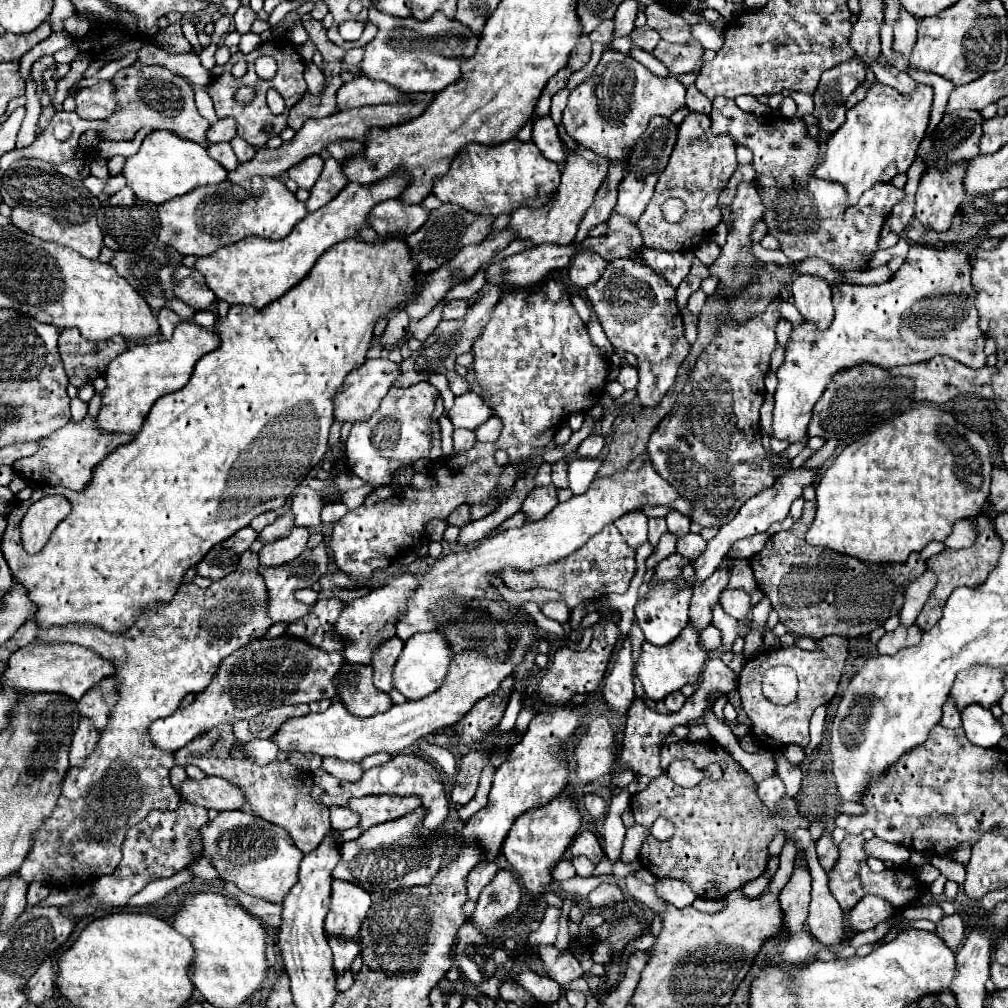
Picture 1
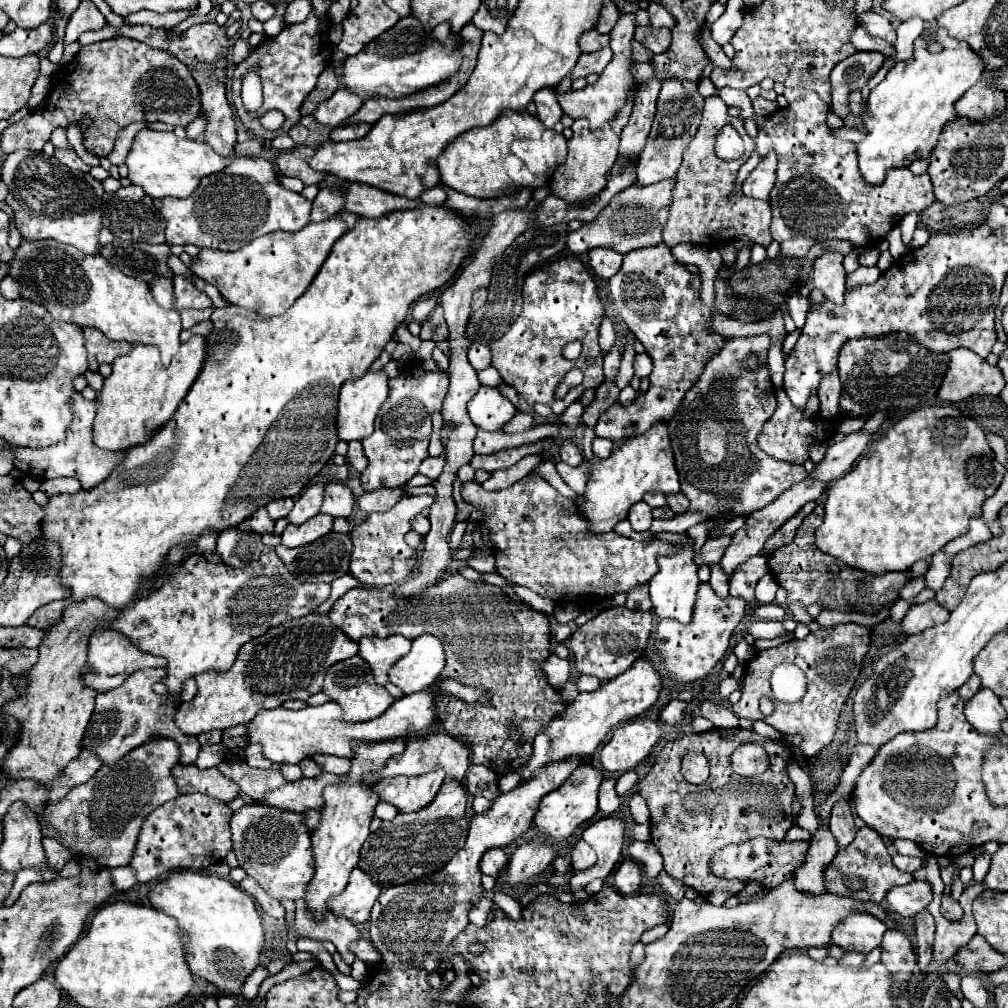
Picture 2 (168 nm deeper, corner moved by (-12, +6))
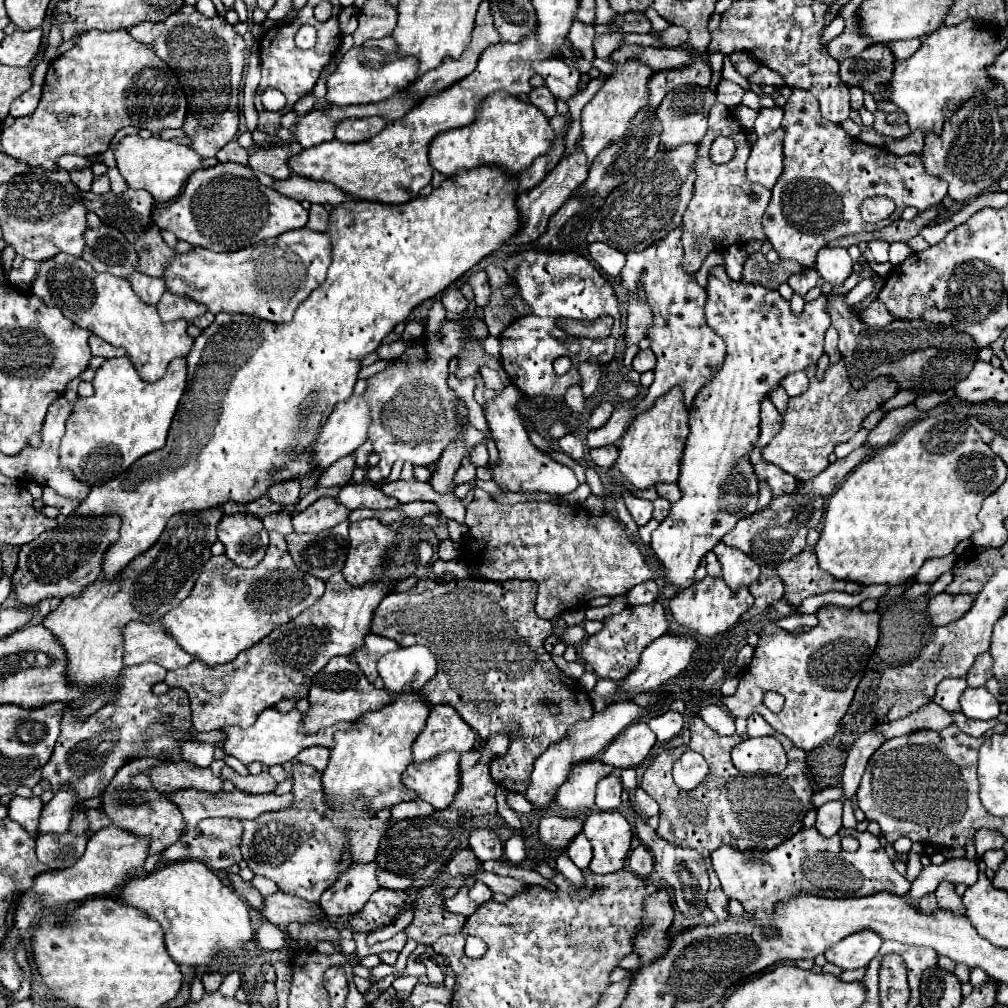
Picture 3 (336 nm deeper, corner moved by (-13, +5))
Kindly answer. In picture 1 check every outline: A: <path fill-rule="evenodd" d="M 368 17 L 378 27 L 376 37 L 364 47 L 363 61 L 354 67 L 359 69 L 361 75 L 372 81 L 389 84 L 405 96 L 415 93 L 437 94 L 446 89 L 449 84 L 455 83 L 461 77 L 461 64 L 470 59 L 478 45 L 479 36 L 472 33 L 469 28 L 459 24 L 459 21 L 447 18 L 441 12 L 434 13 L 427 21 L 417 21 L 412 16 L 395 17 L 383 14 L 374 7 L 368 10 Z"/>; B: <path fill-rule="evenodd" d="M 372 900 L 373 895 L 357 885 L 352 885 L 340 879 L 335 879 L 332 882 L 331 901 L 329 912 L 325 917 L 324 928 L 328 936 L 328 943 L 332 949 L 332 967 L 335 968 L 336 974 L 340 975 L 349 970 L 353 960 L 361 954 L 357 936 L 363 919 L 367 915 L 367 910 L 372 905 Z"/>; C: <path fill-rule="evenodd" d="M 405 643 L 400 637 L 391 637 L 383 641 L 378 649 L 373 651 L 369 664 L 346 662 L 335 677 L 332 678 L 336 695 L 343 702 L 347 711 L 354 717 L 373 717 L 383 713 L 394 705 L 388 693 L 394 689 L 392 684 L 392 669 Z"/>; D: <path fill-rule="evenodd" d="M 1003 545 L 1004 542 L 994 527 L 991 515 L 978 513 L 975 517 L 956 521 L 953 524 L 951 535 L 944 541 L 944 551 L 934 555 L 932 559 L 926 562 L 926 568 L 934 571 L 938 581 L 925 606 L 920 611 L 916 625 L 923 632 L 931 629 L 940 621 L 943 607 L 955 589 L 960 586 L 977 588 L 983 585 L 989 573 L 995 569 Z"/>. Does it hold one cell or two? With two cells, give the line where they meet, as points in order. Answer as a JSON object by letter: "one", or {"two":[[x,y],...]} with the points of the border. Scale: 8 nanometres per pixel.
{"A":"one","B":{"two":[[328,936],[342,936],[356,938]]},"C":{"two":[[367,664],[371,667],[372,683],[387,693]]},"D":{"two":[[975,517],[973,519],[977,531],[975,541],[968,547],[957,549],[944,548]]}}

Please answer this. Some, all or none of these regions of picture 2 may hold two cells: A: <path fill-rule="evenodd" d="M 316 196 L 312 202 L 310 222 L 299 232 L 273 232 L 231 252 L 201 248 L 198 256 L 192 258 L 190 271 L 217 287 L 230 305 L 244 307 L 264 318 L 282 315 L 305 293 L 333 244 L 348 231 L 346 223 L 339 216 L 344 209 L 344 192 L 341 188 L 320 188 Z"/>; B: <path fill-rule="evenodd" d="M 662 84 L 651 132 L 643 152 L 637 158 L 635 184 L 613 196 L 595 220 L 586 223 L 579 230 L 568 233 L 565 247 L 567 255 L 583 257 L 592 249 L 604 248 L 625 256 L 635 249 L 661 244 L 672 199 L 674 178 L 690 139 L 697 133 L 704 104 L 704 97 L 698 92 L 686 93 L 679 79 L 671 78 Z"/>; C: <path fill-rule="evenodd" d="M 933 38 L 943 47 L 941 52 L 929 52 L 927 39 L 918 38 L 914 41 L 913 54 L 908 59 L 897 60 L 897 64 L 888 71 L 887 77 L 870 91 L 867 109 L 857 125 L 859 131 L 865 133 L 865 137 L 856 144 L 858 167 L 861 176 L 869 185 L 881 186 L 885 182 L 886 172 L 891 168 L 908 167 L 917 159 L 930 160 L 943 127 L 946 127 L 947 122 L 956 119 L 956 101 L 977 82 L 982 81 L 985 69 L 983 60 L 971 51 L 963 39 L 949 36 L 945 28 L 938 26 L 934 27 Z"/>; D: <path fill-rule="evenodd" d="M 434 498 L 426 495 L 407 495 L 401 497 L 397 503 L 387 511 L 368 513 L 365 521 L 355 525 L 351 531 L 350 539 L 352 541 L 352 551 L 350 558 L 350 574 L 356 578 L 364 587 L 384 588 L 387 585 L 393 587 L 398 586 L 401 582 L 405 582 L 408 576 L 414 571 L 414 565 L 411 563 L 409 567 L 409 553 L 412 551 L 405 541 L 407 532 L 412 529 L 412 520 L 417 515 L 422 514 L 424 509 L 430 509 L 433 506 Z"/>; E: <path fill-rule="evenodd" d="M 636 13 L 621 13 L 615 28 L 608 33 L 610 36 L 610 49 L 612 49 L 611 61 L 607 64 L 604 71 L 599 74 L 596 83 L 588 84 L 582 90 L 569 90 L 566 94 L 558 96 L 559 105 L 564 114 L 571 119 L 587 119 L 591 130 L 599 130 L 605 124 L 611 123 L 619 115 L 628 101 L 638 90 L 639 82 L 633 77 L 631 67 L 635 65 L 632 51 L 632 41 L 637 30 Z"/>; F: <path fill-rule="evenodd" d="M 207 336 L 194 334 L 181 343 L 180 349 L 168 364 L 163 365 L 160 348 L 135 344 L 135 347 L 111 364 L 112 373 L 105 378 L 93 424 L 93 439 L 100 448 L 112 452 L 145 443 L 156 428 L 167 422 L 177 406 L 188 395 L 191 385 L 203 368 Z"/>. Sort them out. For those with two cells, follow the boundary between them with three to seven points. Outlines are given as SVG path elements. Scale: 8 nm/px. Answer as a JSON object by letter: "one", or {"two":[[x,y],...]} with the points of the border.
{"A":{"two":[[338,213],[316,222],[310,222]]},"B":{"two":[[673,179],[658,180],[644,185],[635,184]]},"C":"one","D":"one","E":"one","F":"one"}

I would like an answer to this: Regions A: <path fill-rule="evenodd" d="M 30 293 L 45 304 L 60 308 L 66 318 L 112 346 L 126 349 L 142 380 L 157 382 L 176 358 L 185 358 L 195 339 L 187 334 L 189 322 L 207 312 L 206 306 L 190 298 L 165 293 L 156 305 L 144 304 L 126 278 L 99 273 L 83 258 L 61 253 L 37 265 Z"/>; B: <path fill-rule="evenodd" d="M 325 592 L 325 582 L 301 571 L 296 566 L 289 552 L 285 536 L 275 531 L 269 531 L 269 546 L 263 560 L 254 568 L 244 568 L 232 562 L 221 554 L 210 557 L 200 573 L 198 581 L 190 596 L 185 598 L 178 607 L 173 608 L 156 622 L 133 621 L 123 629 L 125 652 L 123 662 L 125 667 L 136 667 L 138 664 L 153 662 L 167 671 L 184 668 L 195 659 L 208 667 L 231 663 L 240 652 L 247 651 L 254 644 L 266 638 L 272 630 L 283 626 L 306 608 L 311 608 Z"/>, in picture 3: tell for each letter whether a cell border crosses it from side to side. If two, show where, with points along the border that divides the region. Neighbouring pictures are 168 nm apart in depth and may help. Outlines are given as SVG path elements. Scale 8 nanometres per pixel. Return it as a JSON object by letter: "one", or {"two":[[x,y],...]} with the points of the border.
{"A":{"two":[[155,305],[157,314],[165,322],[181,318],[188,322]]},"B":{"two":[[159,620],[172,638],[195,658]]}}

